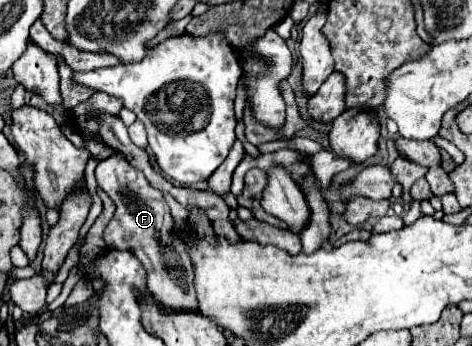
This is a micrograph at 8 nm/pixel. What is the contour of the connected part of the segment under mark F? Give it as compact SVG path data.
M121 153L99 161L95 167L97 185L113 199L117 211L105 229L105 245L111 249L131 251L147 271L147 289L159 297L163 309L195 309L195 289L191 277L191 261L187 251L171 237L173 219L159 189L153 189L139 169L127 165Z

